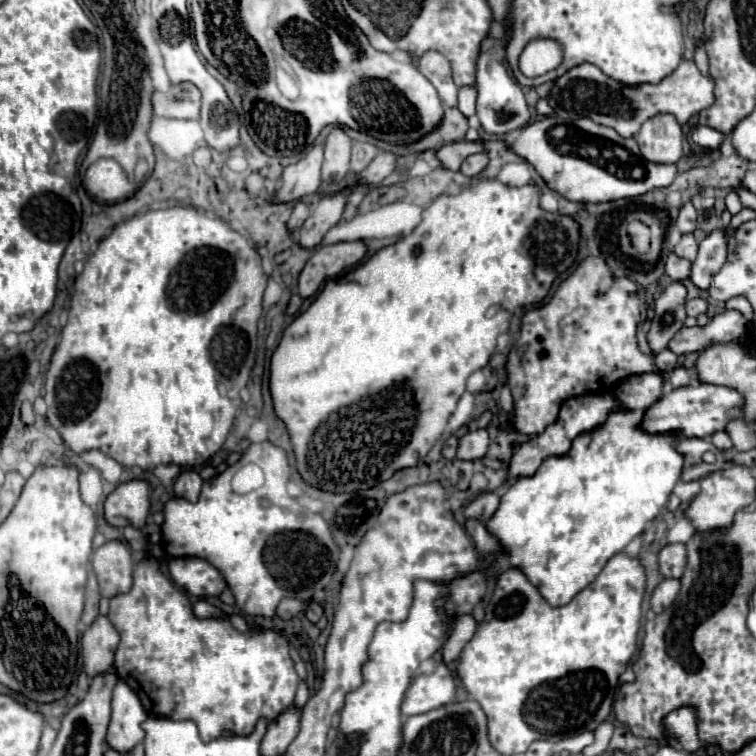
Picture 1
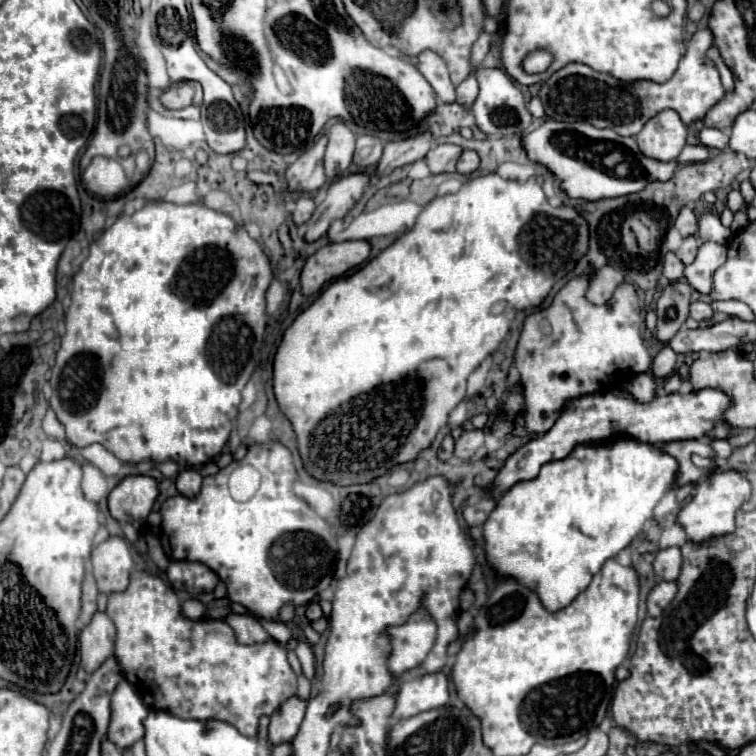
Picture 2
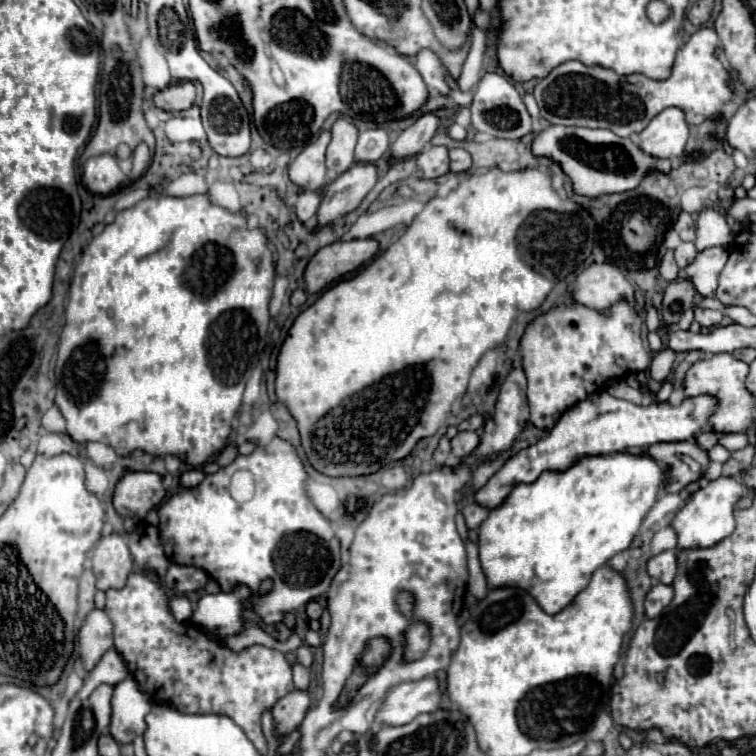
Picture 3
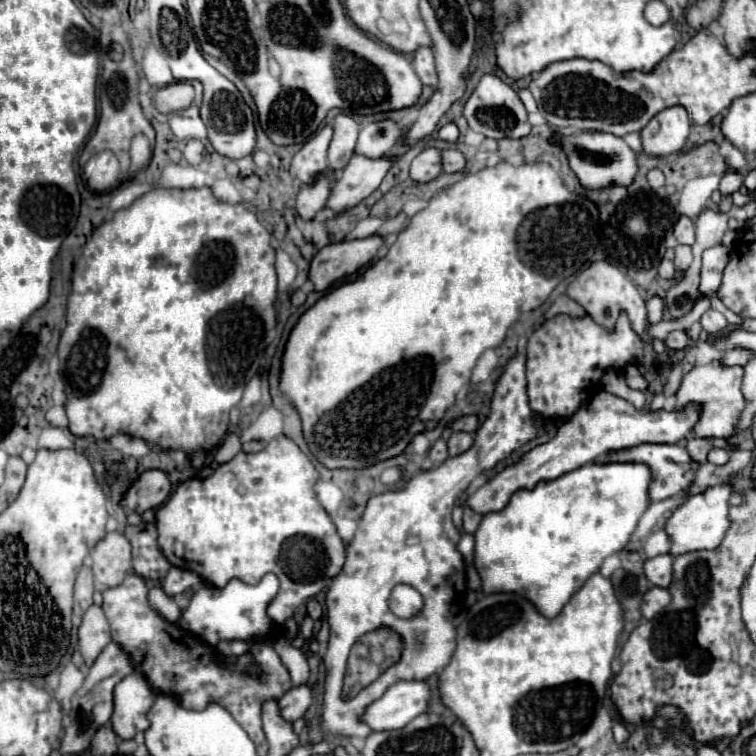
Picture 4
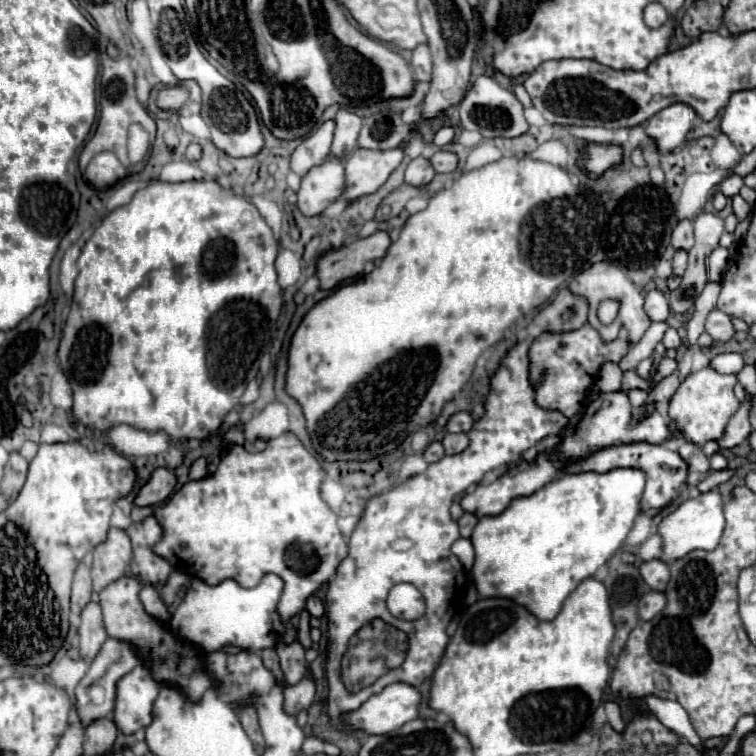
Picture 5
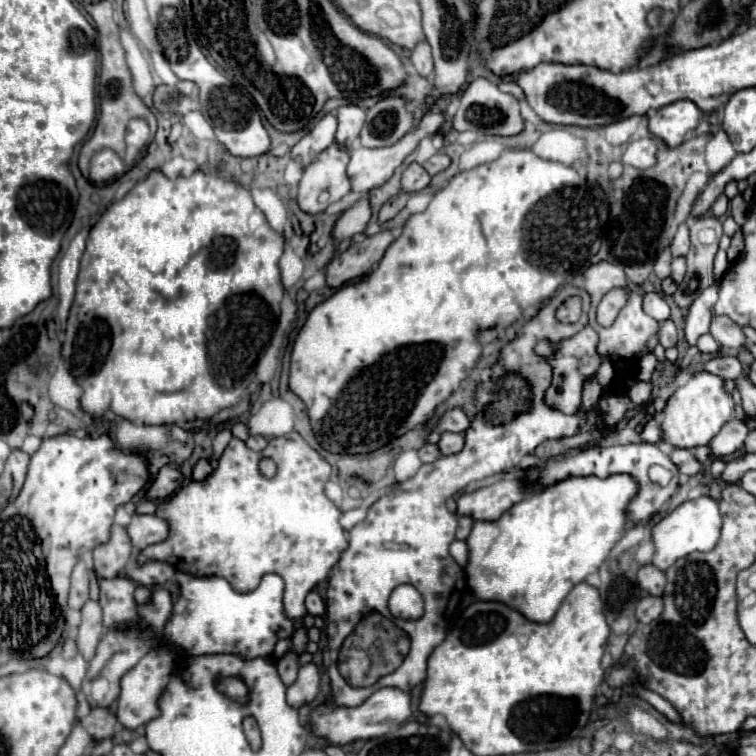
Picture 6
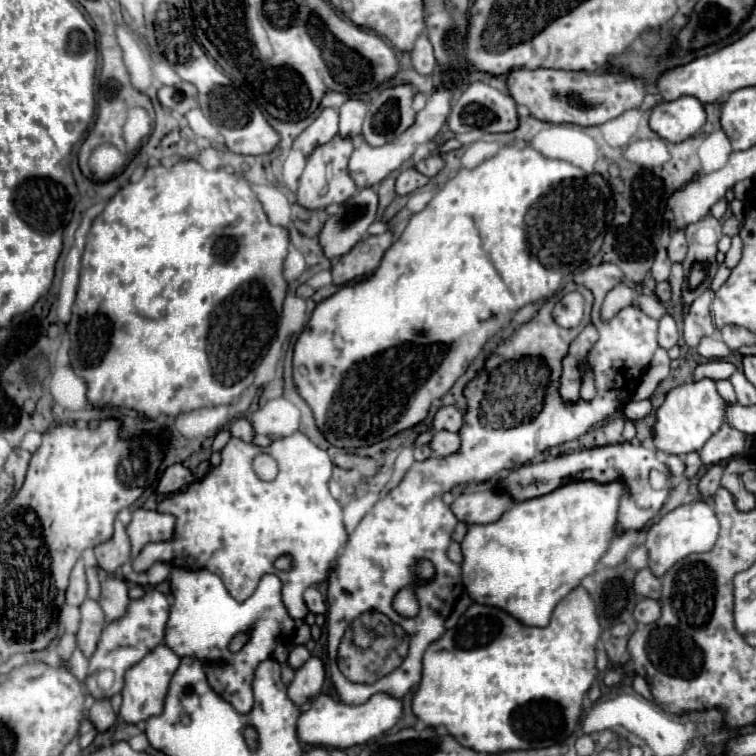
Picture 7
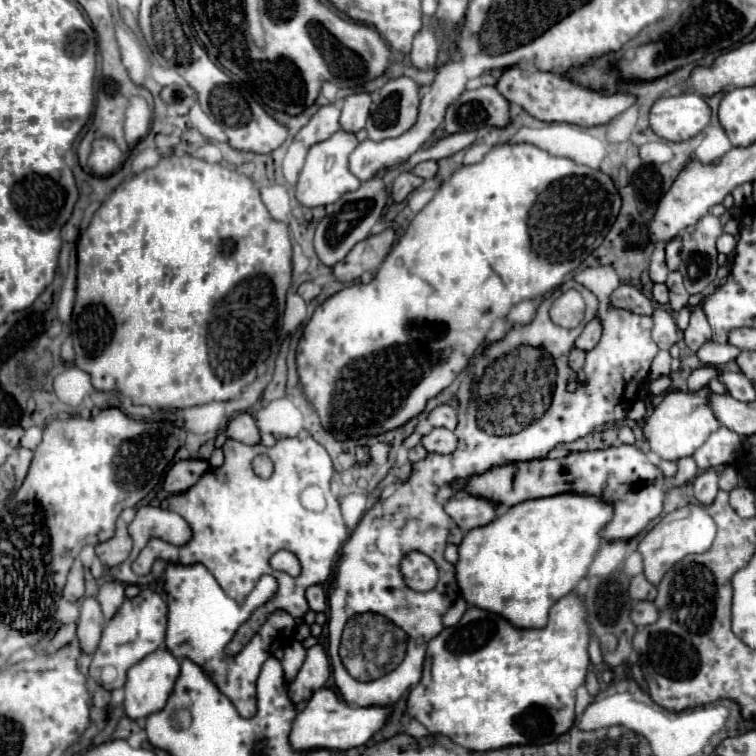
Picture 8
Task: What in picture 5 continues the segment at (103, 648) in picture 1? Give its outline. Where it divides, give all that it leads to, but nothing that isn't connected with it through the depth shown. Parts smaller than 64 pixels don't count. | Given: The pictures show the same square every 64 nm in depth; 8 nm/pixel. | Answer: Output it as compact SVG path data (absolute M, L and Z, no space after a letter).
M90 602L82 610L82 624L78 628L78 636L80 636L80 656L84 658L84 662L90 664L94 656L98 654L100 646L104 644L104 640L108 638L104 624L102 624L100 604Z

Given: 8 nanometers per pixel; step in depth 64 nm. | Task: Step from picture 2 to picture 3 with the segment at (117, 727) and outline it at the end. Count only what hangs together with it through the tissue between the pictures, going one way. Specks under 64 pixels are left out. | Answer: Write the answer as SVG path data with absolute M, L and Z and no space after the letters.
M128 676L126 680L118 682L114 686L112 696L112 722L110 722L110 734L120 744L132 742L136 736L140 736L146 730L144 716L150 712L152 700L142 692L138 682Z

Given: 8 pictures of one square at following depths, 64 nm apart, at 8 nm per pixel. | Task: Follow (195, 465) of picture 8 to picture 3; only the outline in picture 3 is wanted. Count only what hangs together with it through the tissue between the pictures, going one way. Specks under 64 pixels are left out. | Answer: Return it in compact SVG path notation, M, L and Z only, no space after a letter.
M128 472L116 486L114 508L120 516L132 516L142 522L146 512L158 506L166 496L162 476L156 472Z

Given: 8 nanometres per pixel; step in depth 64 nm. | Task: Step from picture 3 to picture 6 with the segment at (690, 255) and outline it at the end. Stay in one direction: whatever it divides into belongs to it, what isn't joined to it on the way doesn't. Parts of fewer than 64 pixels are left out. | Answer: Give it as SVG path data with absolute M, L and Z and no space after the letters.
M674 258L672 260L672 274L670 274L674 284L680 284L684 274L686 274L686 262L684 262L684 258Z

